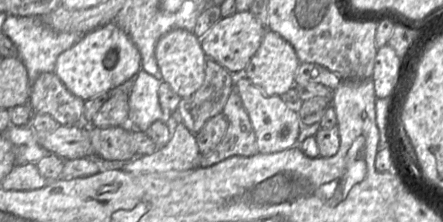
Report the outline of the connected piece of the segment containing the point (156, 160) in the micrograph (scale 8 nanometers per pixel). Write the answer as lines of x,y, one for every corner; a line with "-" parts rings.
180,122
168,144
150,155
126,162
122,170
131,174
153,174
191,170
200,166
201,153
196,136

